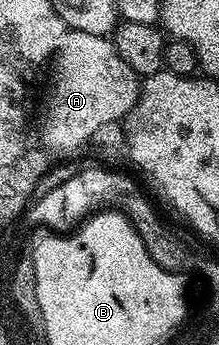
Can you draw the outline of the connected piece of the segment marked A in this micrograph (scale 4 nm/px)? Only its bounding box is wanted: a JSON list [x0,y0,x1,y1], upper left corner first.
[42,30,139,154]

